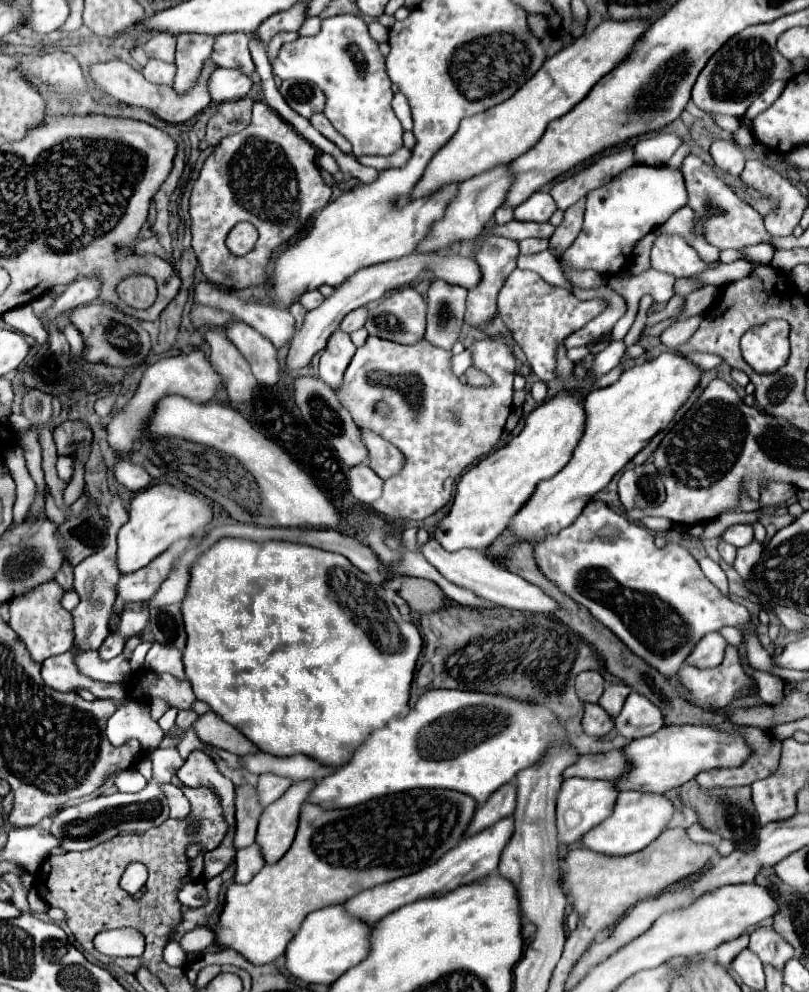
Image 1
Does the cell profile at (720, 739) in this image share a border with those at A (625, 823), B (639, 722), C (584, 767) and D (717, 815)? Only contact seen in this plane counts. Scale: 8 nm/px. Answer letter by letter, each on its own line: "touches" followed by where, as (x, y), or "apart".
A: touches (643, 790)
B: touches (649, 735)
C: touches (628, 763)
D: touches (687, 782)

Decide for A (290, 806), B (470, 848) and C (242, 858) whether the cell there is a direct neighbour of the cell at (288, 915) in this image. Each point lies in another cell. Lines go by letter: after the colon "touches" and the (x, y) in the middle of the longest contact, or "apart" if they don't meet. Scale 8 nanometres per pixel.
A: touches (294, 836)
B: touches (406, 874)
C: touches (252, 878)

